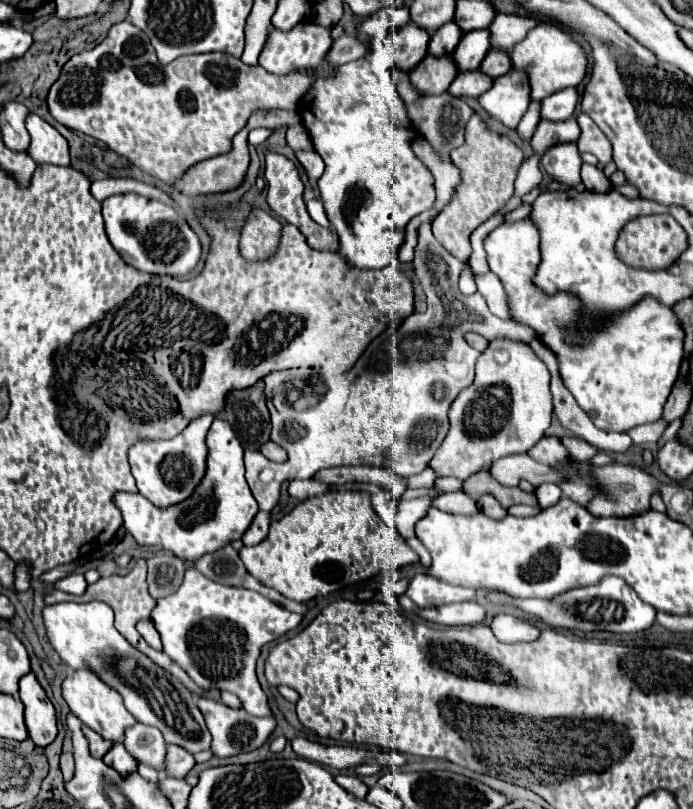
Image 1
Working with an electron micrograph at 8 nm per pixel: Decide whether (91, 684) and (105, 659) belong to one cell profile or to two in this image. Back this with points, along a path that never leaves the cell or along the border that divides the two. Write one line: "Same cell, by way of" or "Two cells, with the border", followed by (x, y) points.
Two cells, with the border (70, 672), (87, 669), (92, 671), (102, 682), (105, 682), (108, 686), (114, 688), (116, 692), (120, 693), (128, 712), (137, 721)

